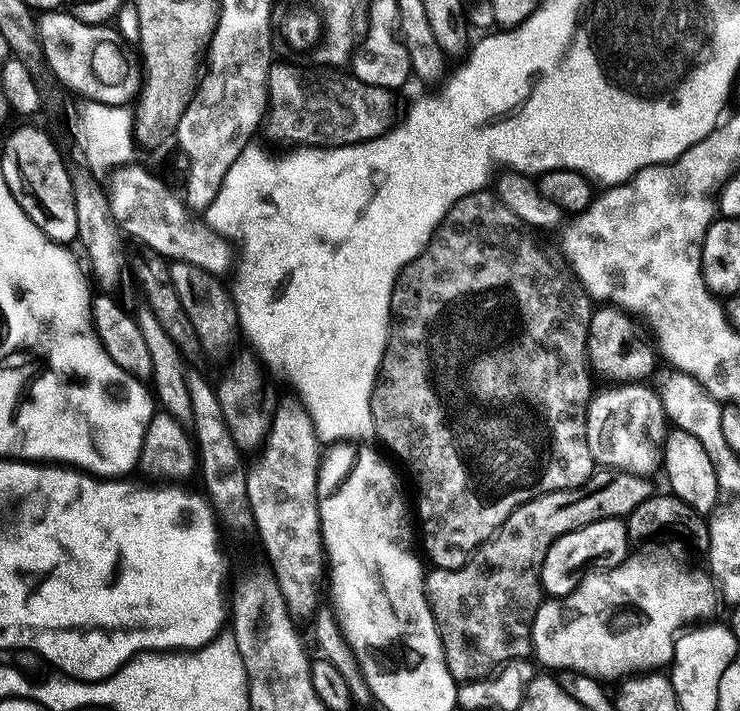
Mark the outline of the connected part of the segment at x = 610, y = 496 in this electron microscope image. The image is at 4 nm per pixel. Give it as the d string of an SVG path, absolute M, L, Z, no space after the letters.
M596 470L585 484L577 488L567 488L566 490L558 490L557 492L547 492L538 498L534 498L530 502L526 502L522 506L518 506L518 510L514 510L514 514L510 514L510 518L506 518L506 522L502 522L502 526L496 533L485 542L482 547L476 551L471 558L466 561L460 568L438 568L433 567L431 571L424 577L424 592L428 596L428 605L432 607L432 613L436 619L438 626L438 634L440 641L444 647L444 657L448 663L450 674L457 682L465 680L483 680L484 677L492 675L498 668L504 667L509 660L522 660L533 655L532 650L532 623L536 617L536 611L540 605L540 601L545 599L546 593L543 586L540 585L540 571L542 570L542 562L546 562L546 550L550 550L550 546L554 546L554 542L558 538L562 538L562 534L566 534L570 530L578 530L582 526L586 526L595 520L618 520L627 518L634 510L634 506L646 502L646 498L654 495L652 488L653 481L651 479L635 476L629 472L618 472L615 470Z

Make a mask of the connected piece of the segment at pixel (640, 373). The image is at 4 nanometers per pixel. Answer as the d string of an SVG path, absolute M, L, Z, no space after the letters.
M600 306L592 313L588 327L588 366L599 379L601 376L602 379L608 380L604 382L631 384L634 378L644 382L649 379L648 375L651 377L657 371L658 356L653 345L636 333L632 323L633 317L615 306Z

